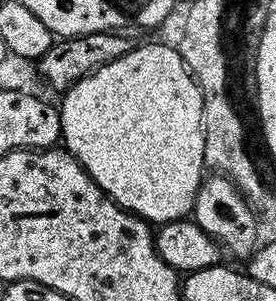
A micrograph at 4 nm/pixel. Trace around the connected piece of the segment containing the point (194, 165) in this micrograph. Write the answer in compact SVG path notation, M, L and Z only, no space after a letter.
M145 44L133 47L130 52L124 52L115 62L107 62L92 72L74 80L68 90L60 97L59 111L61 113L61 140L67 151L80 163L85 172L100 186L116 204L127 212L134 212L150 225L160 226L172 220L186 219L193 211L193 196L201 185L205 163L205 130L201 126L203 118L203 98L199 86L189 73L189 68L183 62L180 51L176 47L168 48L165 44Z

